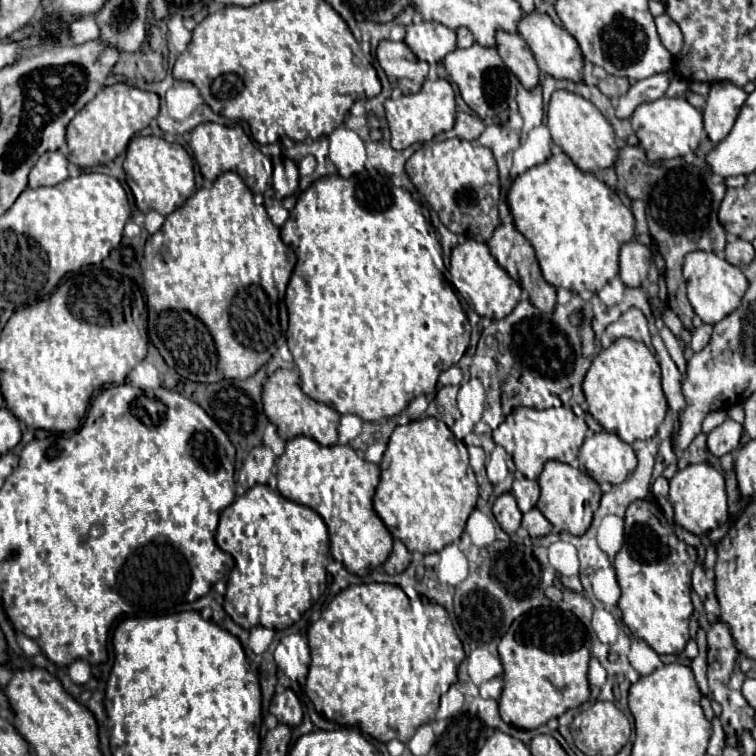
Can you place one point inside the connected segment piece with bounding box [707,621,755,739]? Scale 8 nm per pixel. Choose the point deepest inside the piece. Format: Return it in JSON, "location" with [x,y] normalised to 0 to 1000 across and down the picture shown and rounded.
{"location":[958,893]}

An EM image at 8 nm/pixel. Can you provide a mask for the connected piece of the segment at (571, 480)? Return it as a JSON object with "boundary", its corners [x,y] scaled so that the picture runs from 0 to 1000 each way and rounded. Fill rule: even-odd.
{"boundary":[[[724,610],[718,626],[713,628],[714,657],[710,673],[737,697],[747,700],[755,708],[771,708],[784,687],[787,673],[792,671],[796,649],[776,626],[742,612],[742,610]],[[787,649],[787,652],[784,652]]]}

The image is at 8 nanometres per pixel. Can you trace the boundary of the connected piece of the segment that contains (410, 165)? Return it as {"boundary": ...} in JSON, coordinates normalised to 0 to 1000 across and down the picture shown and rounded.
{"boundary":[[[607,181],[562,189],[538,210],[536,226],[594,306],[636,319],[652,311],[660,295],[657,269],[663,247],[652,202],[644,194]]]}

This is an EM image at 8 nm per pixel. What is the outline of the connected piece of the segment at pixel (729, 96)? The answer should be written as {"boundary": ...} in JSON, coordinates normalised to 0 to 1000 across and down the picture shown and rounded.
{"boundary":[[[951,107],[940,112],[930,144],[930,160],[933,173],[943,187],[943,192],[956,187],[956,181],[962,181],[985,131],[988,123],[980,115],[967,112],[964,107]]]}

